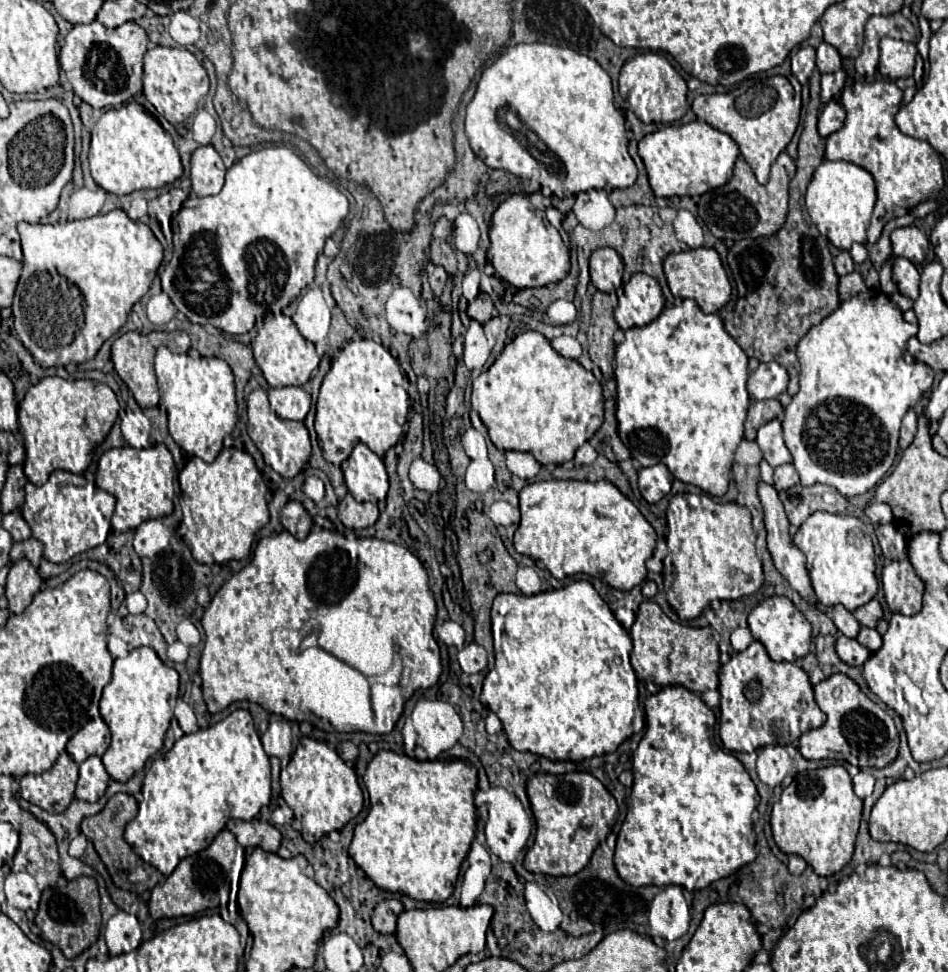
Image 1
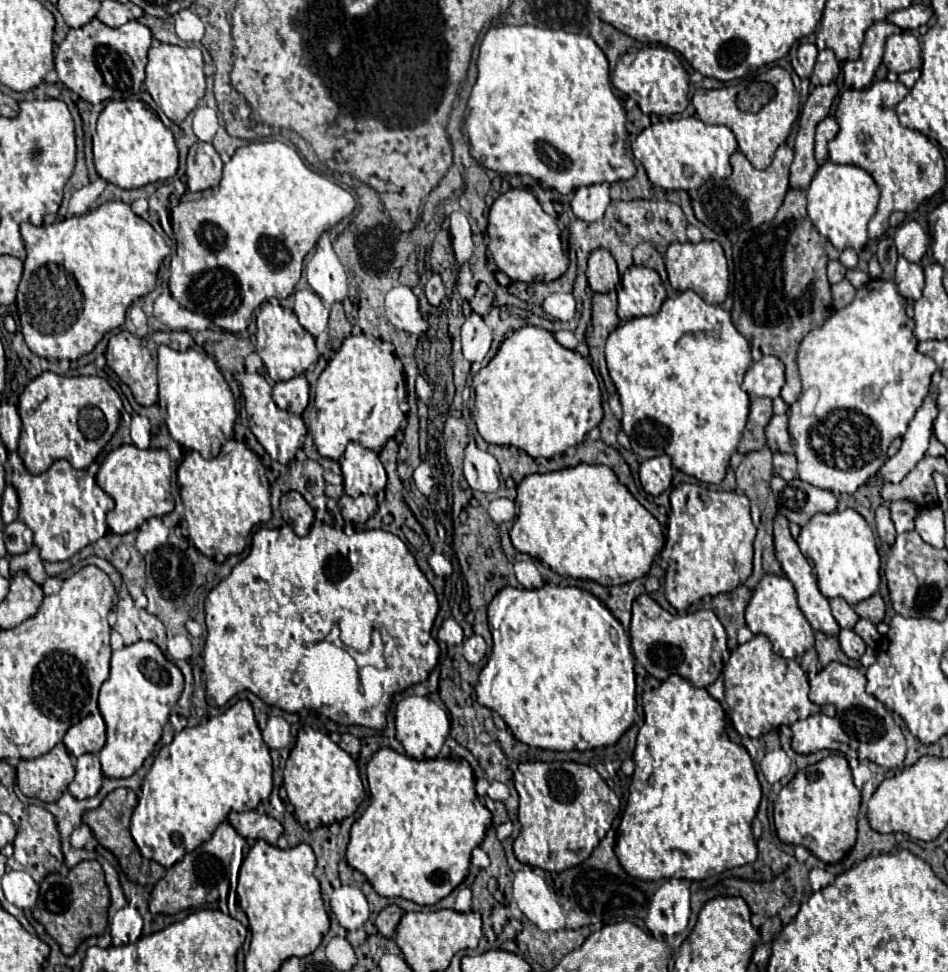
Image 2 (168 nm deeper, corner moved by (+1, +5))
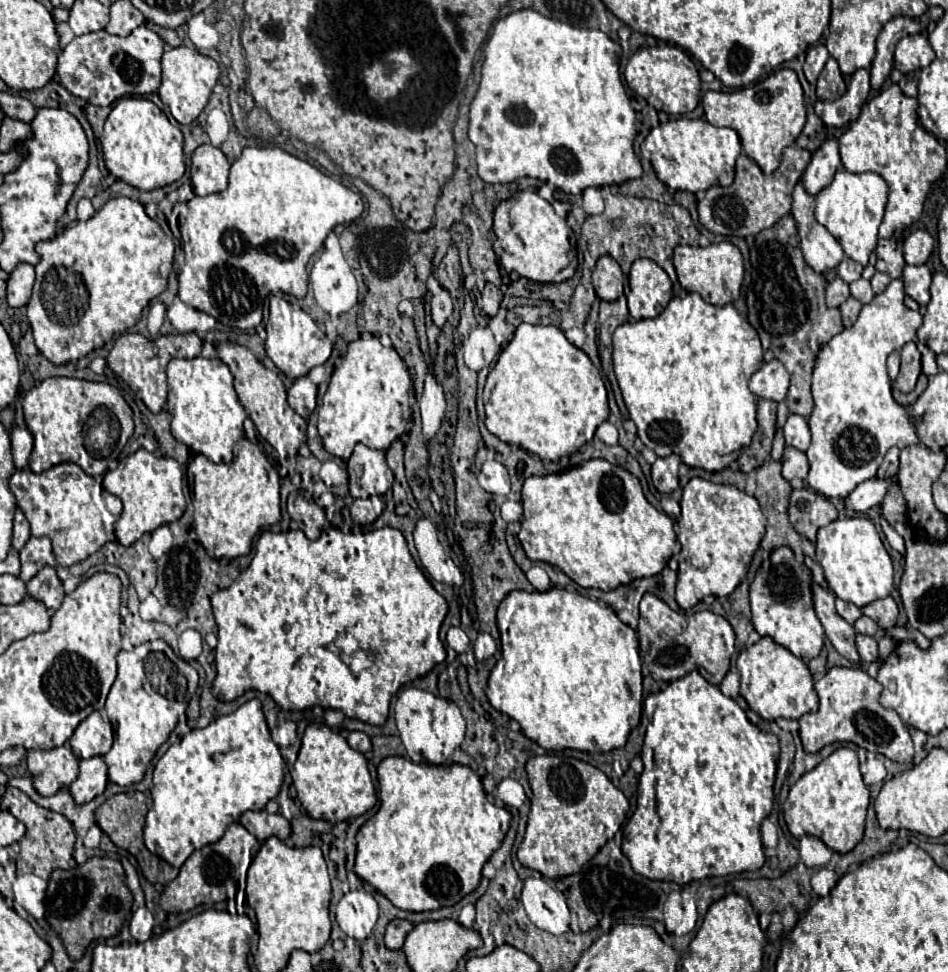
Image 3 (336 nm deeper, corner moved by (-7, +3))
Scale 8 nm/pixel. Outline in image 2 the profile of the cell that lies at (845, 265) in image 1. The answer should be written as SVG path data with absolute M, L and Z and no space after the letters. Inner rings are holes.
M830 260L828 262L828 280L830 280L830 284L840 282L844 278L844 274L846 274L846 266L842 266L840 260Z

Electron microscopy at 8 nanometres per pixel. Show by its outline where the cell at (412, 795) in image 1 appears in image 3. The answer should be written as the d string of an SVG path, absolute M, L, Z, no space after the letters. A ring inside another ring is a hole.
M388 756L378 766L378 782L380 808L356 834L356 876L382 892L396 908L408 912L454 906L476 890L482 880L482 866L500 848L512 820L510 810L488 802L480 776L462 764L414 764L400 756Z

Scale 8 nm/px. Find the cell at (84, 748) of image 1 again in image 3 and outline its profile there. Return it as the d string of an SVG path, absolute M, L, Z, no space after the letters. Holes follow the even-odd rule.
M92 712L80 726L74 730L70 738L72 752L76 758L92 758L104 756L112 746L112 724L100 712Z

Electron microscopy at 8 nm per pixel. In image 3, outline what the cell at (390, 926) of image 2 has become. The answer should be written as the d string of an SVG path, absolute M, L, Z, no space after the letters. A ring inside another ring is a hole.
M392 920L386 928L386 948L400 950L404 944L404 938L414 926L408 920Z

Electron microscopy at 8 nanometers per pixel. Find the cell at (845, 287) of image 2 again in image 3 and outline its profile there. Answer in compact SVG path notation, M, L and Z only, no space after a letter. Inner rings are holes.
M850 296L850 298L840 306L840 310L842 310L842 324L844 324L846 328L850 328L850 326L856 322L856 318L858 318L858 314L860 314L860 310L862 310L862 304L860 304L854 296Z

